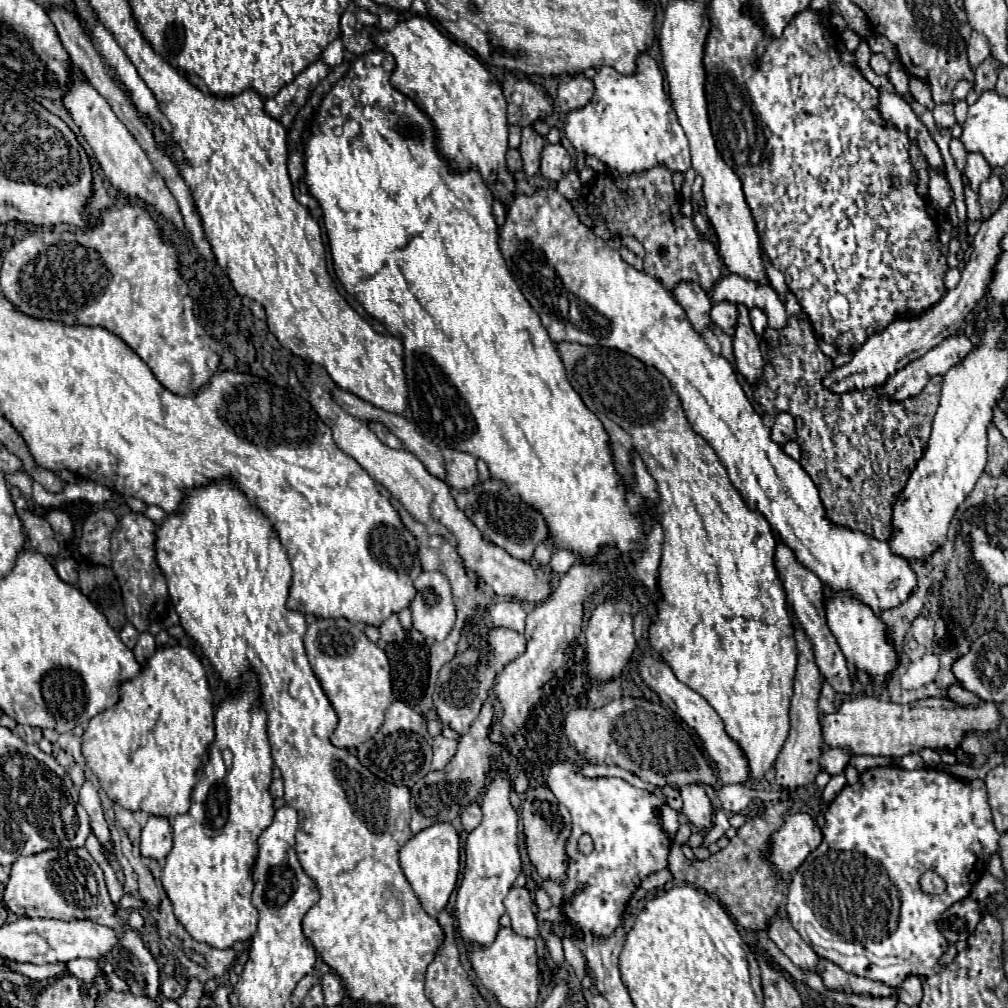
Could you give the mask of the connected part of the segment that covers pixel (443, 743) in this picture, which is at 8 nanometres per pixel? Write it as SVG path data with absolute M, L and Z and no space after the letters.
M436 736L434 744L432 744L432 750L434 750L432 770L442 770L452 760L452 756L456 754L456 746L458 746L456 740L450 740L450 738L444 738L444 736Z

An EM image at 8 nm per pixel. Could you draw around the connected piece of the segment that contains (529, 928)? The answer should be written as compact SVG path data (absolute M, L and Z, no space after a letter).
M510 888L504 900L506 912L512 920L512 930L524 938L538 936L538 922L532 912L532 900L526 888Z

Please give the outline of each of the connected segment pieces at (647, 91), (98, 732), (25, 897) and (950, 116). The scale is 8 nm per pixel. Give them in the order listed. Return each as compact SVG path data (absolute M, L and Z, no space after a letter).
M646 52L638 54L638 68L634 74L628 76L612 70L610 66L602 66L594 76L594 86L596 90L590 104L582 106L580 110L572 110L564 116L564 134L572 142L576 152L596 156L610 170L616 170L620 174L640 174L654 166L666 166L674 174L676 172L684 174L690 168L688 140L676 120L676 114L672 112L670 98L664 92L664 76L656 60L652 60Z
M162 646L156 648L136 678L120 686L118 704L90 720L82 736L82 754L110 800L132 812L144 810L154 816L174 818L190 808L190 794L214 738L212 692L200 656L186 646Z
M52 848L32 856L20 856L12 864L10 880L4 888L4 904L16 916L56 918L56 920L94 920L122 934L124 920L110 900L100 866L84 848Z
M938 104L934 108L934 120L936 120L936 126L938 130L950 130L954 124L956 124L956 118L954 118L954 106L952 104Z

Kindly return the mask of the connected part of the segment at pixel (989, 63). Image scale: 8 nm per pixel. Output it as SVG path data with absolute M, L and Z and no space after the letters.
M992 56L986 58L986 60L976 68L976 86L974 86L974 90L976 90L978 94L982 94L984 90L992 90L994 84L996 84L998 72L1000 72L1000 64L998 64Z

